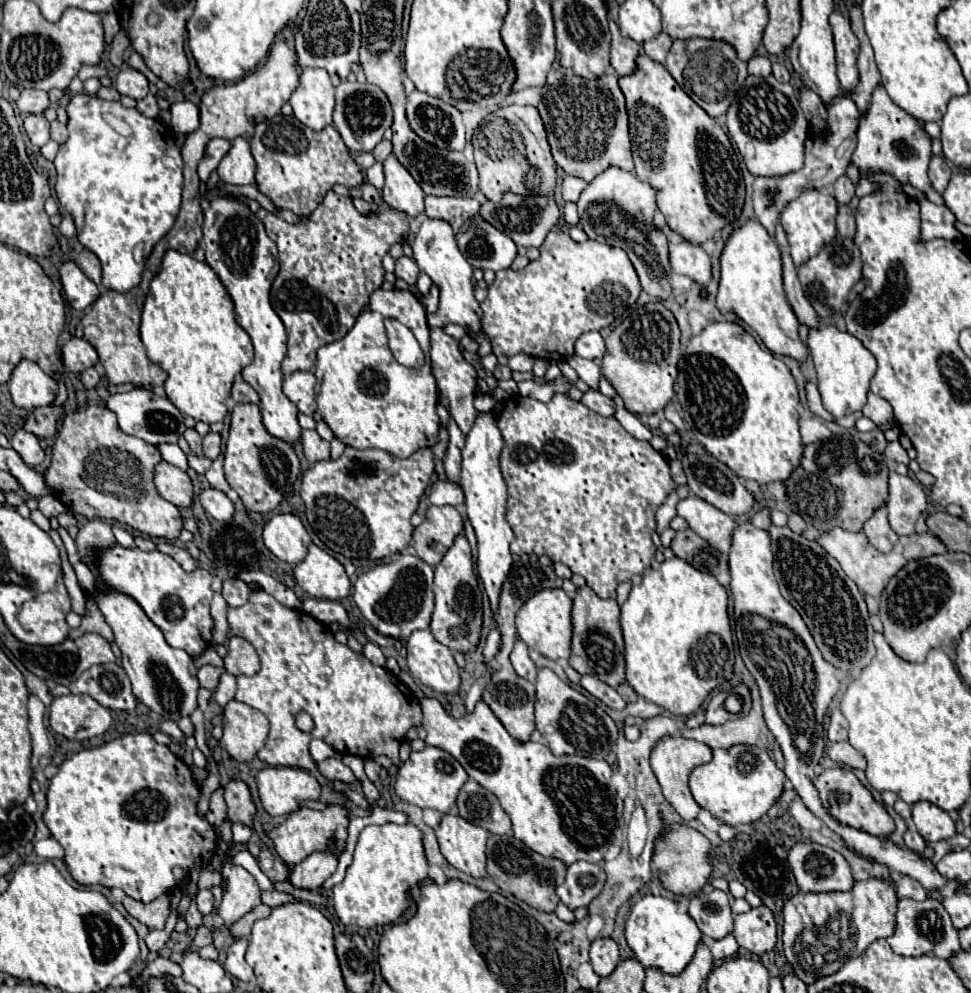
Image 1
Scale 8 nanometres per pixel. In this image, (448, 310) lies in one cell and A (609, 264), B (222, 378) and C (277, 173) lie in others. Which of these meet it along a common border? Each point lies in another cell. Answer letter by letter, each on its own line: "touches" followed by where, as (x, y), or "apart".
A: touches (480, 316)
B: apart
C: apart

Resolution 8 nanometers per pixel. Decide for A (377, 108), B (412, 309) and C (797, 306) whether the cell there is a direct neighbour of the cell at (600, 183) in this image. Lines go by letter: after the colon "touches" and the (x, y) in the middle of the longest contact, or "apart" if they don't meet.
A: apart
B: apart
C: apart

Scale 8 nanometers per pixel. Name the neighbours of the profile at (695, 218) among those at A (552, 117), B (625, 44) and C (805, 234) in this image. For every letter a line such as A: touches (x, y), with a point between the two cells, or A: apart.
A: touches (627, 121)
B: touches (634, 68)
C: apart

